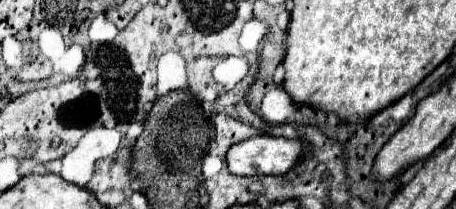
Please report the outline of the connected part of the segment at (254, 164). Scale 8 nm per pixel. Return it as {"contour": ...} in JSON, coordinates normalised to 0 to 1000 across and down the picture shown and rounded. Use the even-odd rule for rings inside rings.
{"contour":[[[561,646],[513,684],[496,732],[496,780],[509,837],[618,837],[645,799],[658,732],[662,694],[654,675]]]}

